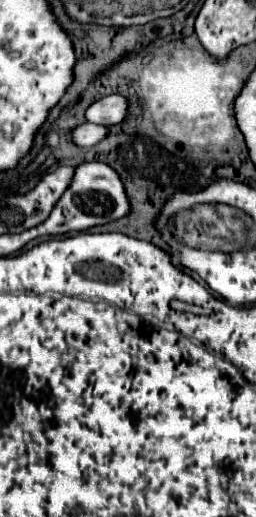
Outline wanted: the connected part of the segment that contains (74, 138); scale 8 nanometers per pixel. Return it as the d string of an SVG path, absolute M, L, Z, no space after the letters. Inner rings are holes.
M82 123L82 125L76 125L68 137L74 145L80 145L80 147L92 147L96 145L96 141L100 141L100 137L104 137L104 129L102 125L92 125L92 123Z

